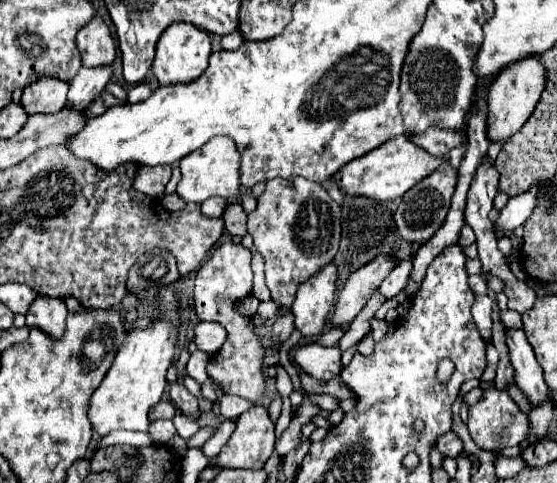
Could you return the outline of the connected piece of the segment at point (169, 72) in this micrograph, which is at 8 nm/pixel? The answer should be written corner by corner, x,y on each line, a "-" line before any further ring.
175,23
163,31
157,43
157,55
153,61
153,75
157,77
159,85
173,85
173,83
191,83
195,81
205,69
211,55
211,41
205,31
191,27
191,23

